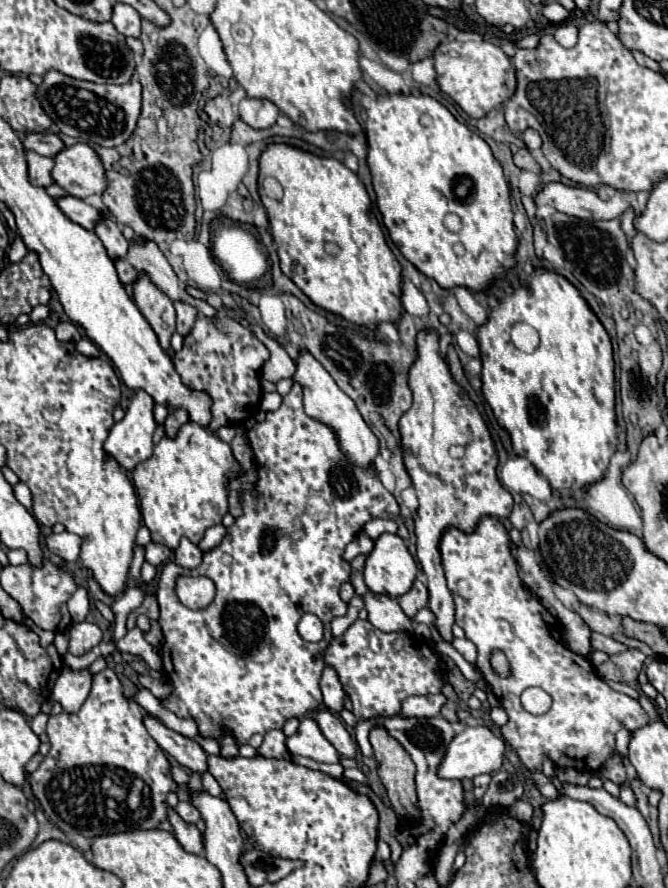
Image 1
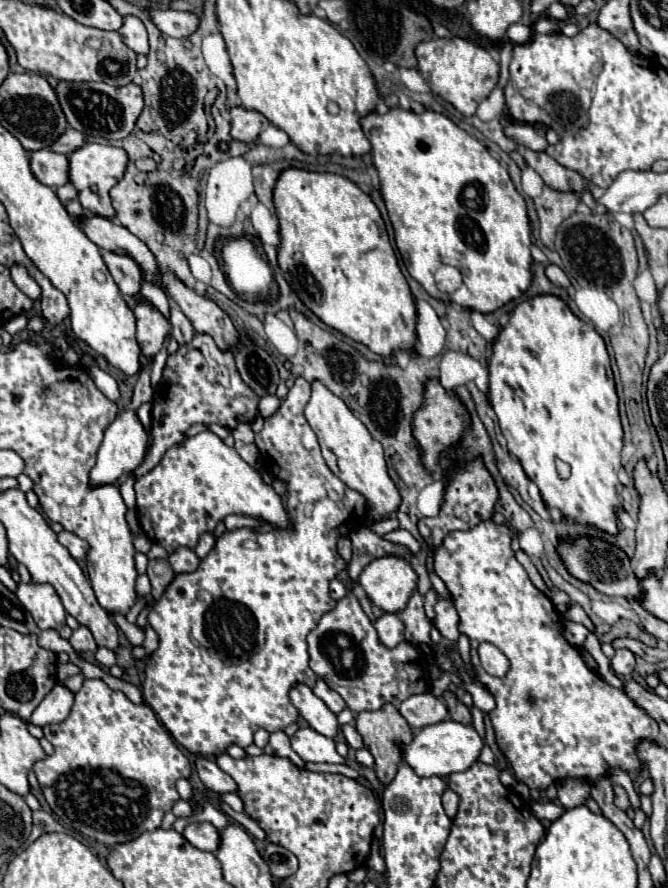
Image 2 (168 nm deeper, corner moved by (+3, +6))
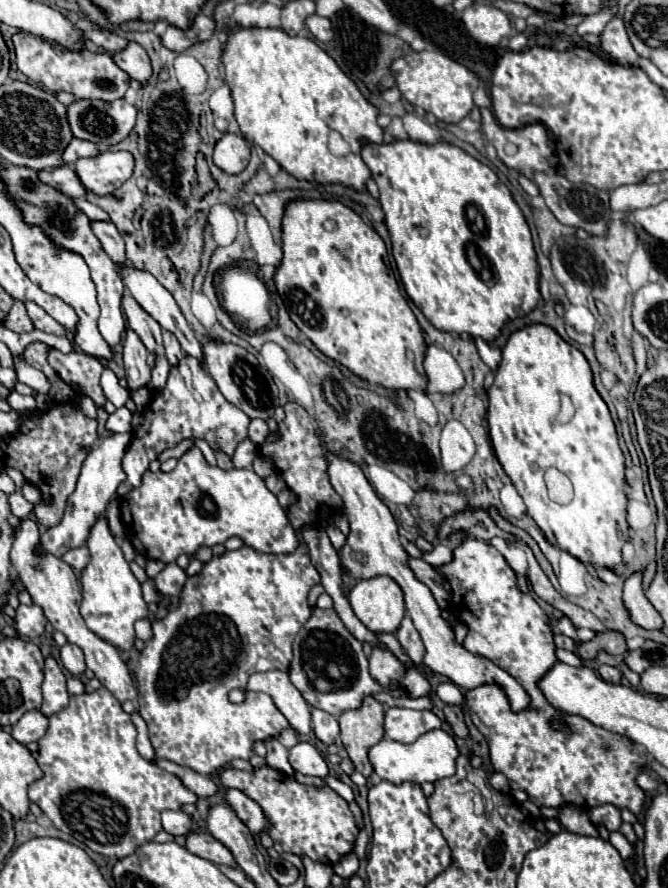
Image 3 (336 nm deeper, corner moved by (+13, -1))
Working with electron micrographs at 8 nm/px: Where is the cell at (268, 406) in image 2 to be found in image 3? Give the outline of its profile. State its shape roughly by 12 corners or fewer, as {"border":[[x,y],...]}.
{"border":[[251,420],[249,440],[261,446],[269,436],[265,420]]}

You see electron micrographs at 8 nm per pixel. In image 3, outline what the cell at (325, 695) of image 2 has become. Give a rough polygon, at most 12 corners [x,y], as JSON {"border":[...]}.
{"border":[[311,708],[317,740],[339,740],[339,722],[331,714]]}

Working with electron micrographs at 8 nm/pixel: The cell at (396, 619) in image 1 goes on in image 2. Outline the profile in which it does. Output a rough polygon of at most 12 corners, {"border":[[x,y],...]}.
{"border":[[381,613],[375,621],[387,647],[405,641],[399,613]]}

